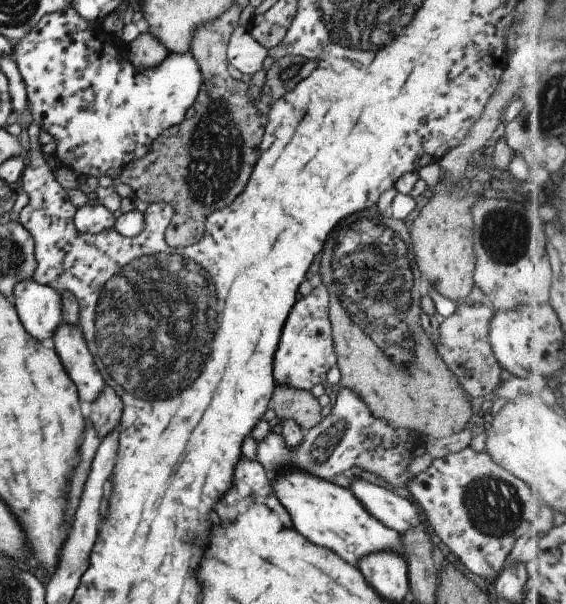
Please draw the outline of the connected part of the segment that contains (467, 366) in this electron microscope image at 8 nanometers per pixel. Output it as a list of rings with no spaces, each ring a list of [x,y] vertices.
[[[458,301],[451,316],[444,318],[438,326],[436,351],[444,365],[454,374],[459,386],[470,399],[479,401],[490,397],[494,388],[500,384],[500,366],[496,363],[487,342],[490,318],[494,310],[487,303],[466,304]]]

